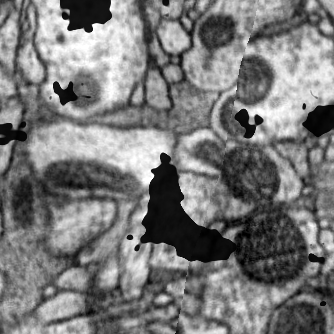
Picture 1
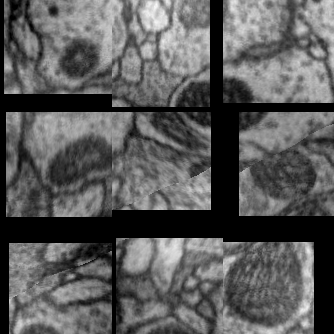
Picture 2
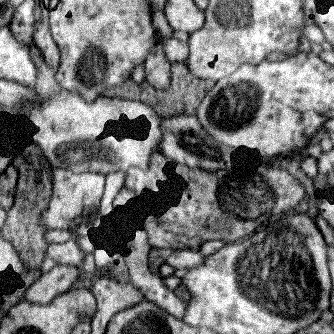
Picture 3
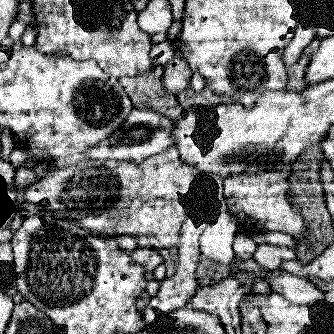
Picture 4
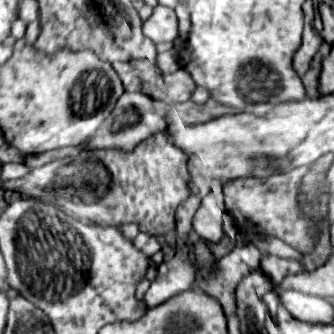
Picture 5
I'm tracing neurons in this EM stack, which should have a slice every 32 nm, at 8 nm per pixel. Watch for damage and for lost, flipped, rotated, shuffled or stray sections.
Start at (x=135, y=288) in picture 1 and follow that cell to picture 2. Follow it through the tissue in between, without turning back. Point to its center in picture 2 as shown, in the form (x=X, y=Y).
(x=167, y=260)

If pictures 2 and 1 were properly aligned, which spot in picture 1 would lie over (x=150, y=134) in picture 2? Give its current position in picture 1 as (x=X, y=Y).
(x=188, y=166)

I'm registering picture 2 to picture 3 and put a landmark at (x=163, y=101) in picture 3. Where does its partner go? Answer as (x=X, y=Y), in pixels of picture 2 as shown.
(x=134, y=94)

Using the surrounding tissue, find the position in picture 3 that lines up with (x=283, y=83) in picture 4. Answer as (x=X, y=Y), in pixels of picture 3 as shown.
(x=60, y=82)

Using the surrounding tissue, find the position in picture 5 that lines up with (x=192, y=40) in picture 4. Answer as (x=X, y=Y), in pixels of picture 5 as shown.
(x=198, y=52)

